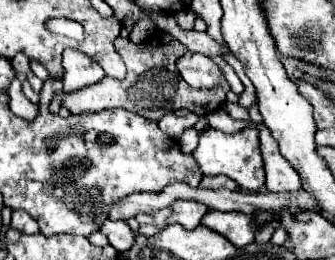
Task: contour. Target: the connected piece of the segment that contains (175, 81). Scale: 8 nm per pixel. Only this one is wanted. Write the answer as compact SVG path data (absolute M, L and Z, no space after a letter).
M154 32L150 38L146 38L140 44L134 44L126 38L116 40L116 52L122 56L128 74L124 80L112 80L102 78L98 84L90 88L80 88L78 92L64 92L62 94L62 106L70 110L70 114L82 114L82 112L100 112L108 108L124 108L130 112L138 112L140 116L146 116L154 122L158 122L164 114L174 112L178 108L188 108L196 114L208 114L224 104L226 100L226 88L218 86L214 90L194 90L190 88L176 70L176 60L186 54L186 46L180 44L176 38L172 38L166 32Z

